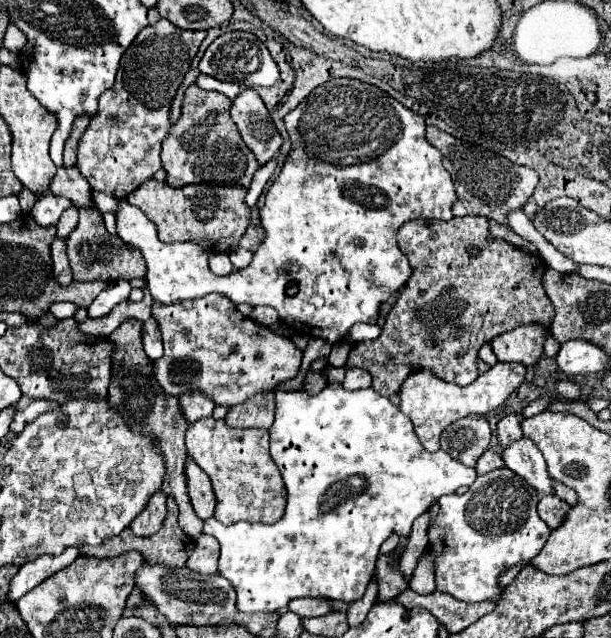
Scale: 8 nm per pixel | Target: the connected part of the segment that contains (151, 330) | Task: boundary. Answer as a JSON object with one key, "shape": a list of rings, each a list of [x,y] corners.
{"shape":[[[153,316],[143,324],[143,350],[145,350],[149,360],[157,360],[163,354],[163,342],[159,338],[159,326],[155,324]]]}

